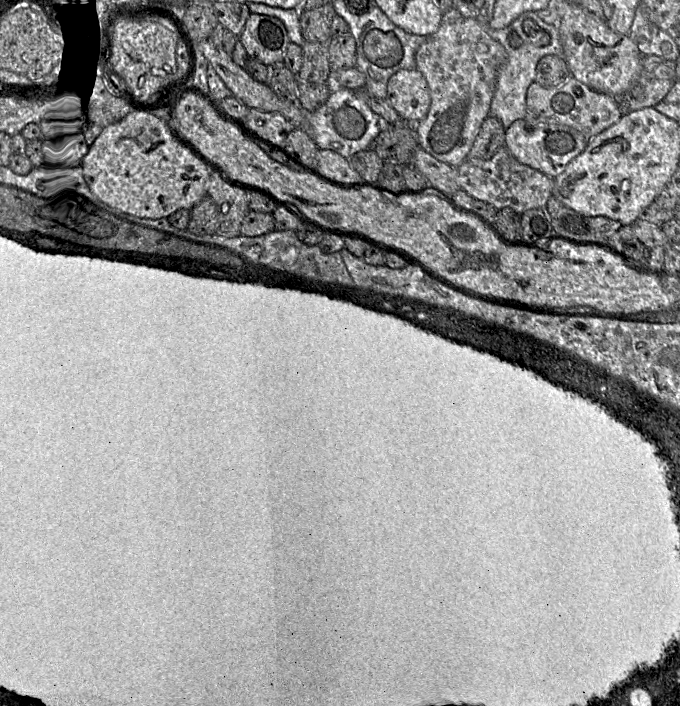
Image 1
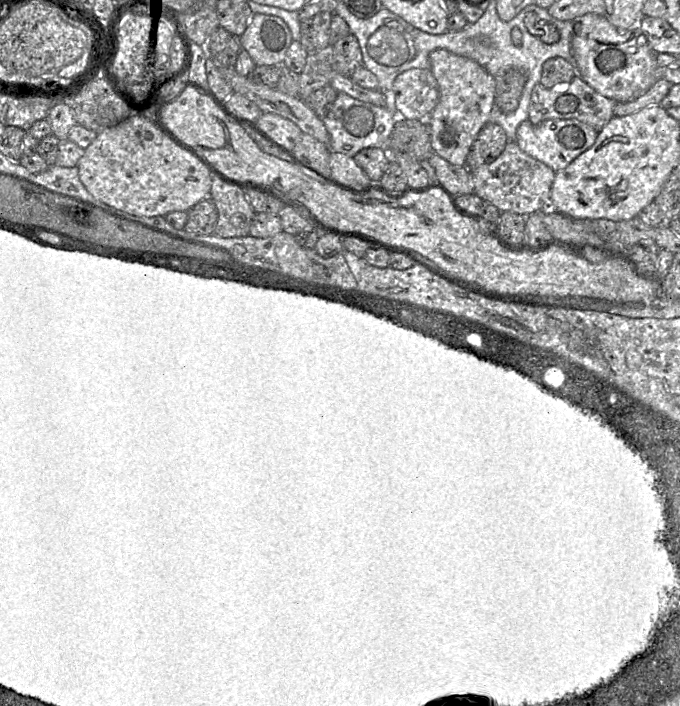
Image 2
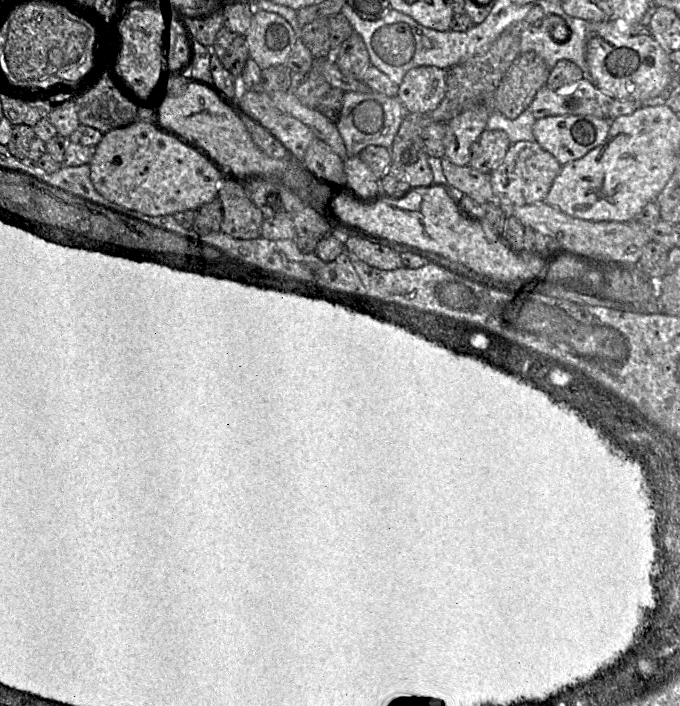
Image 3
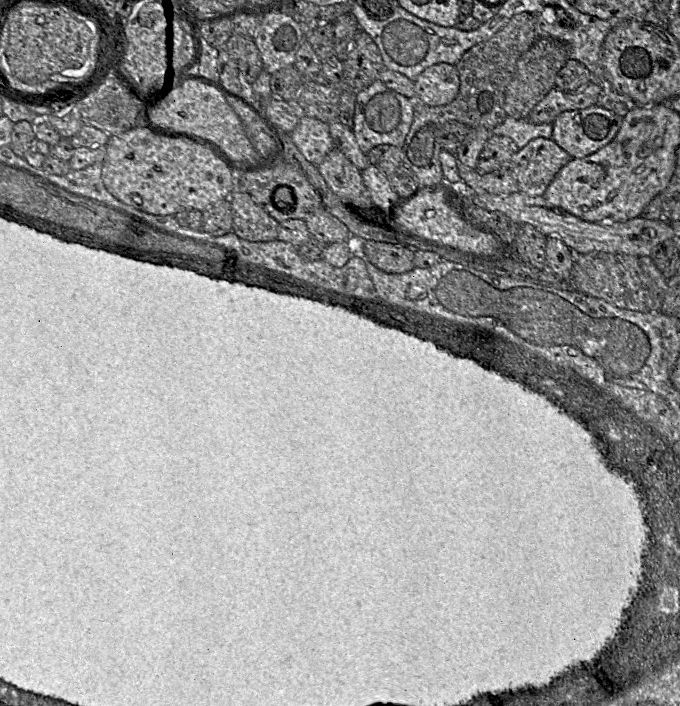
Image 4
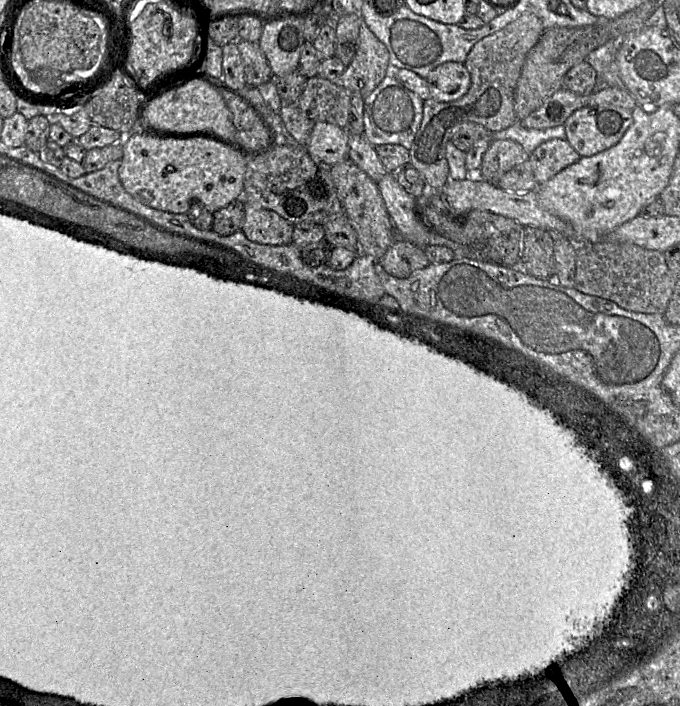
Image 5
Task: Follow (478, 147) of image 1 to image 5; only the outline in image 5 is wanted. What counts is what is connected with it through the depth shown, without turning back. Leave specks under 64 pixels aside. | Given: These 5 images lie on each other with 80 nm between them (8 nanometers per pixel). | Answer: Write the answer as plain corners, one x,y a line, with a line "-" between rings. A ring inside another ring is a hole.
492,140
490,145
485,152
482,164
479,171
475,174
470,175
478,175
481,179
493,184
497,185
498,181
502,178
502,176
511,170
516,165
522,163
525,159
527,159
528,154
524,151
523,147
513,140

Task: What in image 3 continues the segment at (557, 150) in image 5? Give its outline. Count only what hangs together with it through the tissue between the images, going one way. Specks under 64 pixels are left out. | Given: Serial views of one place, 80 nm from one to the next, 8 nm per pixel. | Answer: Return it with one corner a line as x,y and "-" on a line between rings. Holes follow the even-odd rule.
532,141
513,143
502,163
490,173
490,181
496,201
505,208
530,205
545,201
552,183
562,165
557,159

